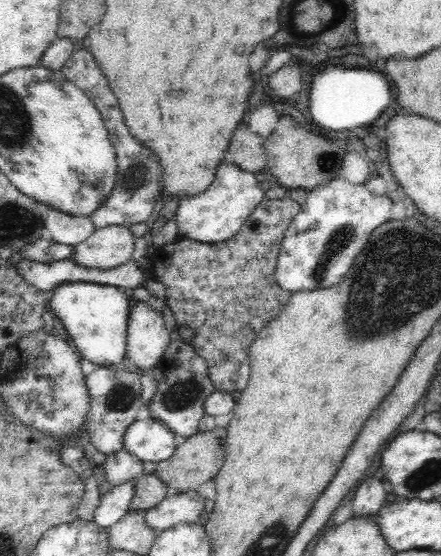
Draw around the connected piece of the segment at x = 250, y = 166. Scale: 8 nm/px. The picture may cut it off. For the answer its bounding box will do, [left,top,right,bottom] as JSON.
[229,125,267,172]

